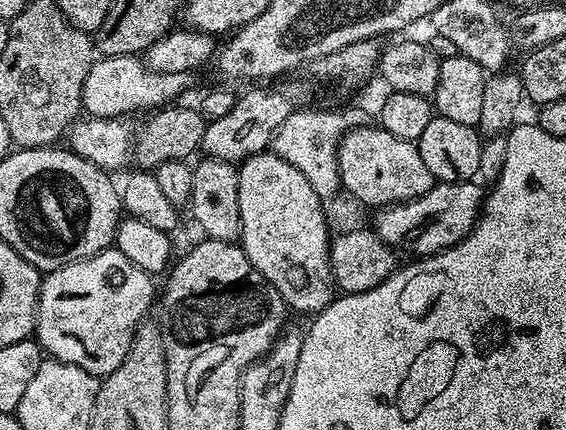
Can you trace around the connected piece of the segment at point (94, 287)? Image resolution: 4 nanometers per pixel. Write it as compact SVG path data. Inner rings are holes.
M110 247L96 253L93 257L84 257L82 261L76 261L70 265L65 265L61 269L48 270L41 279L41 294L37 300L37 323L35 326L35 340L42 350L52 360L62 361L63 363L71 363L75 367L83 367L83 371L87 371L91 375L95 375L98 379L104 379L108 373L115 371L115 367L119 367L119 363L123 363L123 355L127 355L127 351L133 342L133 333L142 321L146 320L149 304L154 304L155 289L153 293L154 278L148 273L144 273L139 267L135 267L135 263L131 263L131 259L127 259L127 255L123 255L115 247Z

